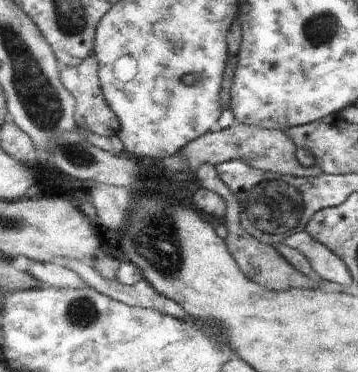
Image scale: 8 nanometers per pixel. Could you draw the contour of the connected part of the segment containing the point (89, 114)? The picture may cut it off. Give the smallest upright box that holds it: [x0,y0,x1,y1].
[60,54,120,137]

